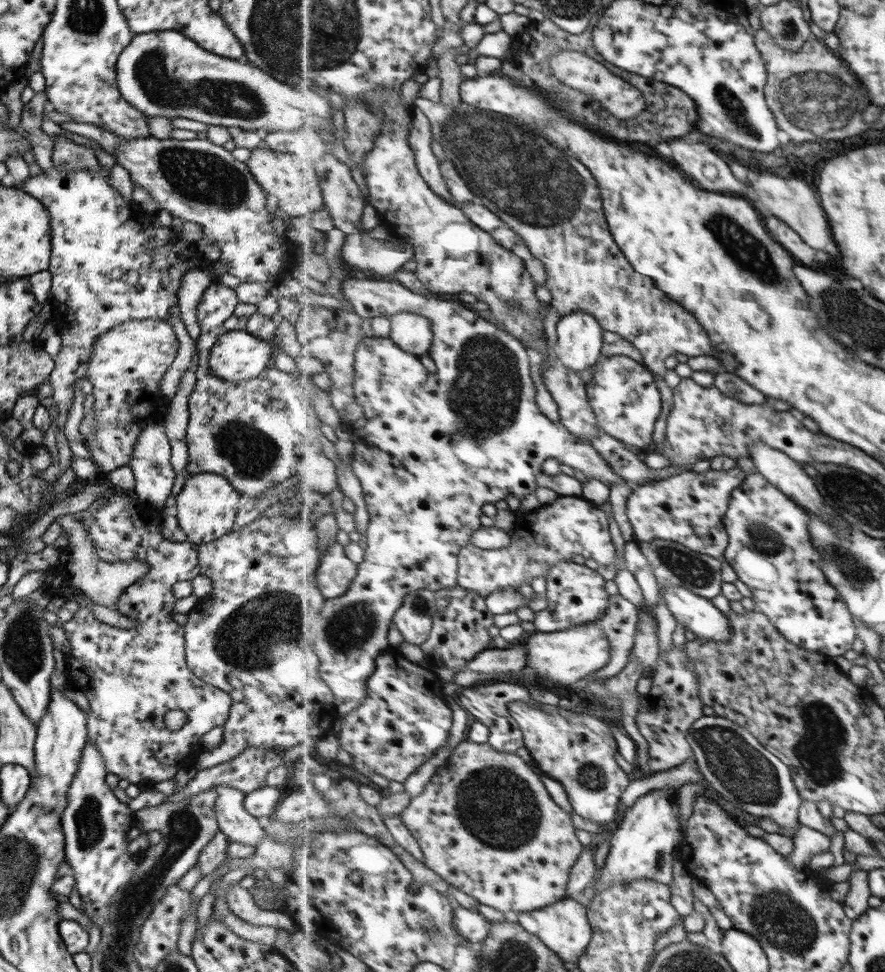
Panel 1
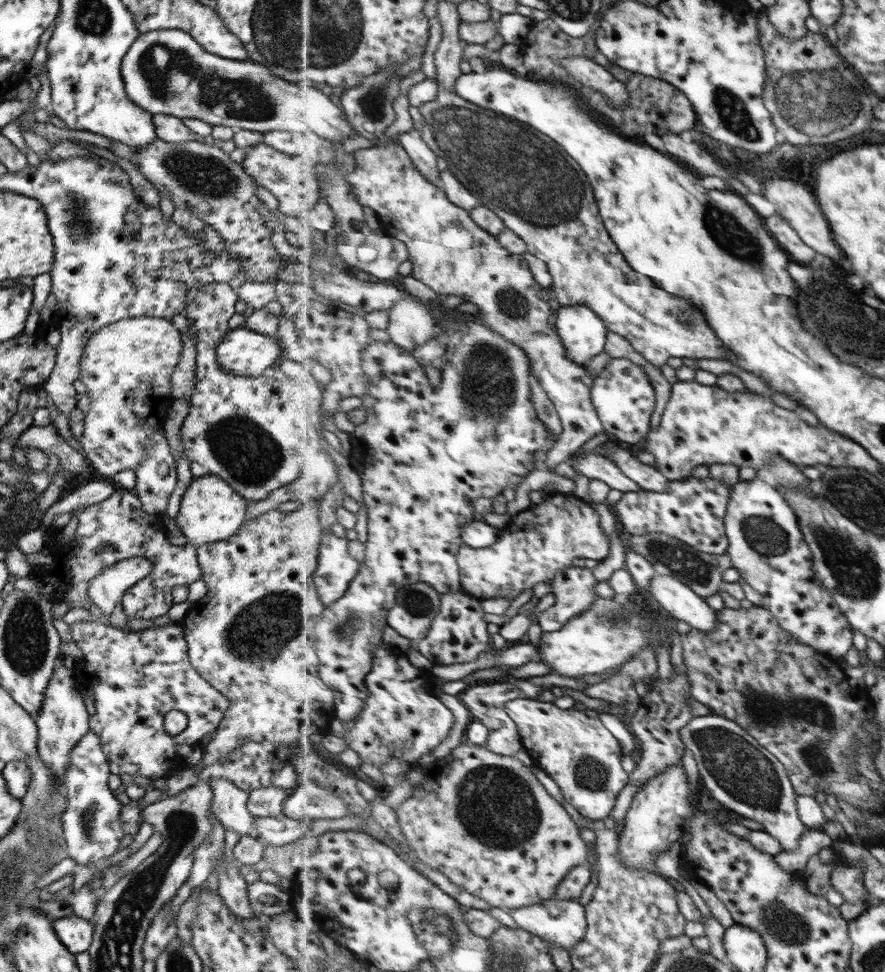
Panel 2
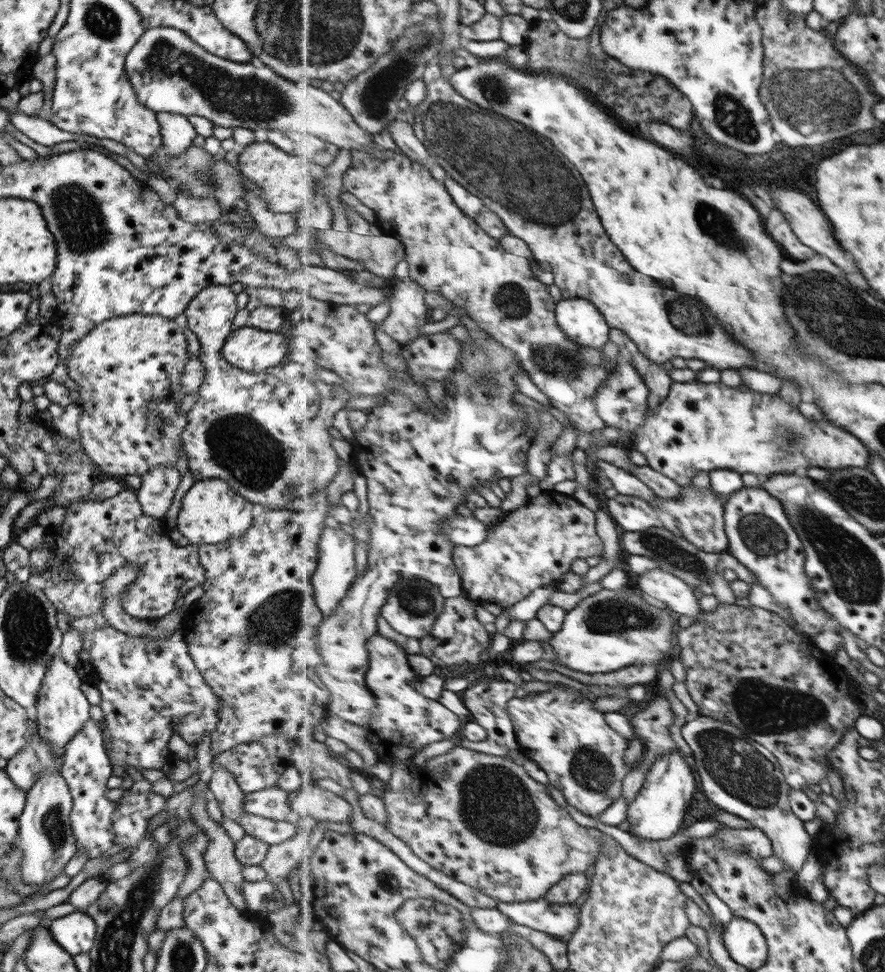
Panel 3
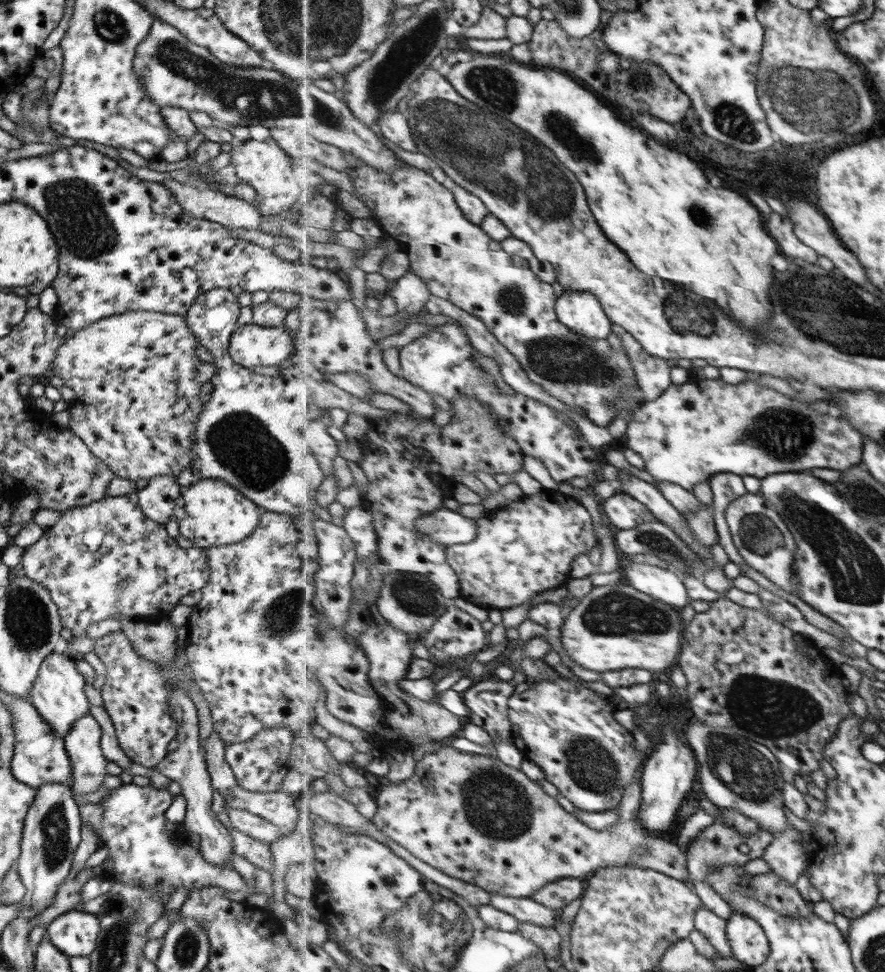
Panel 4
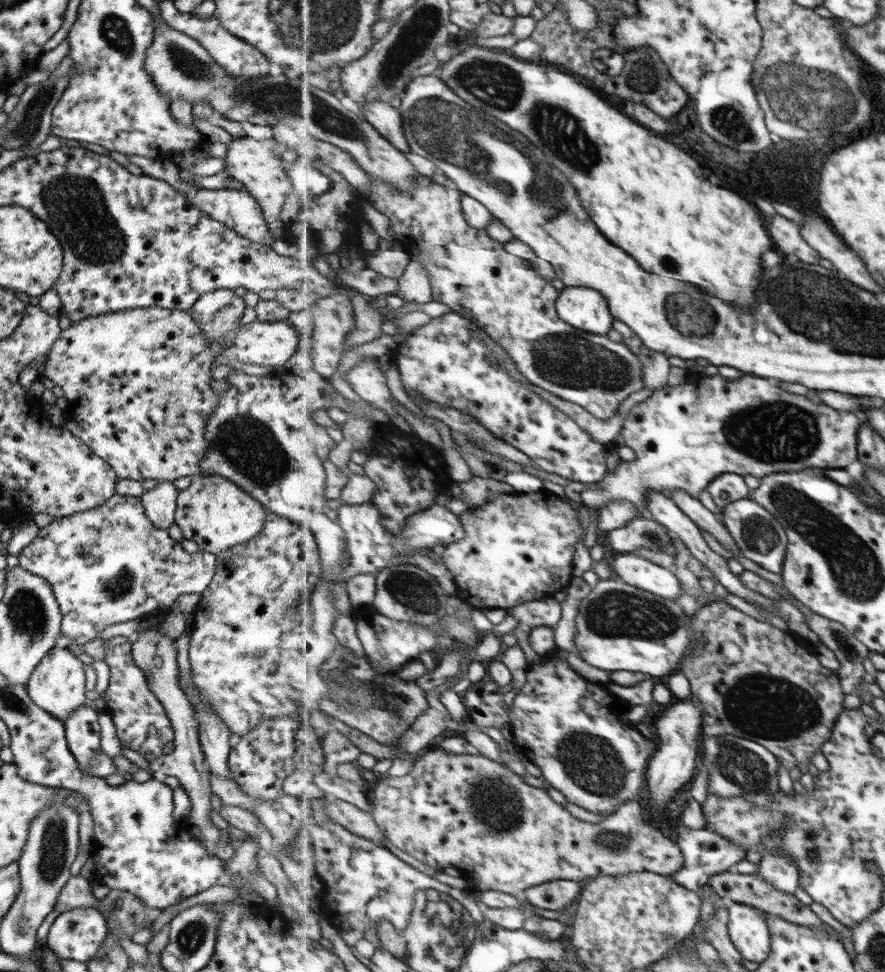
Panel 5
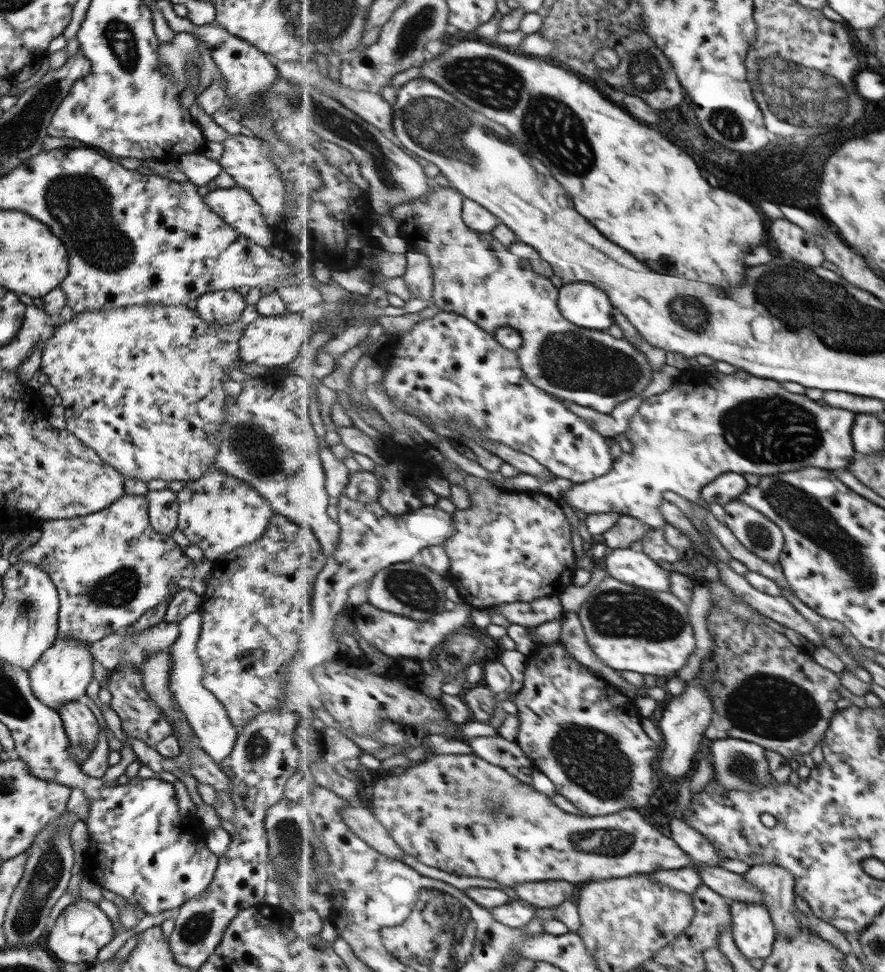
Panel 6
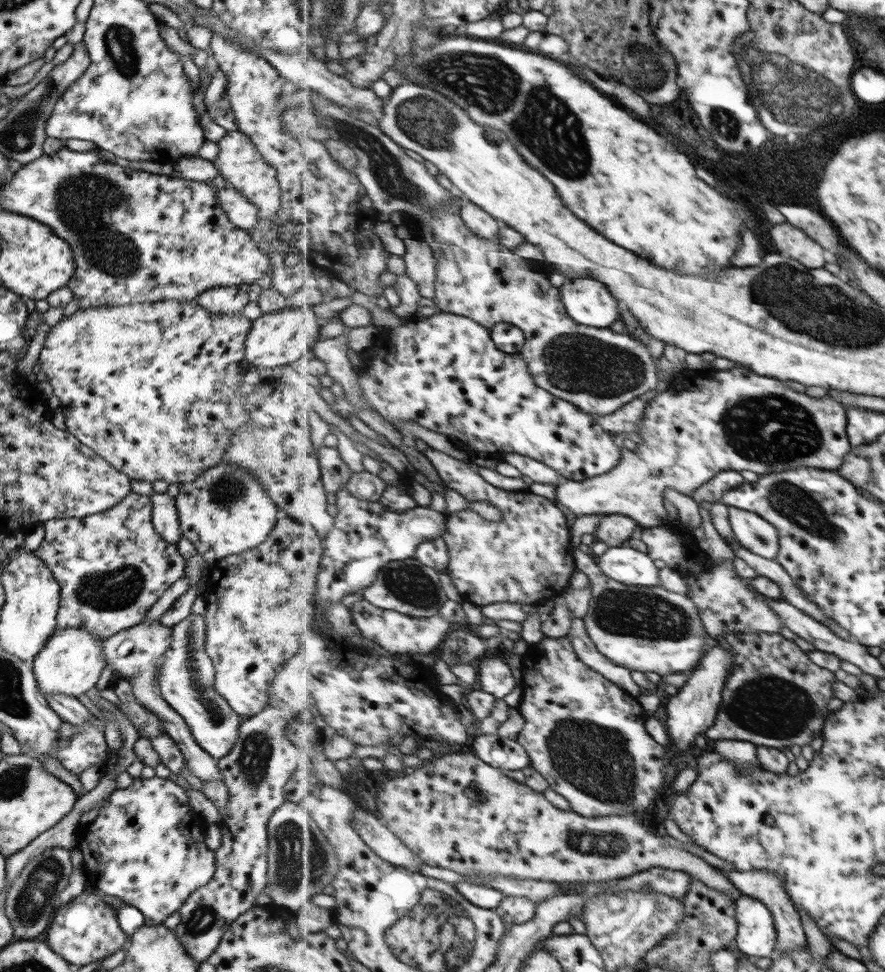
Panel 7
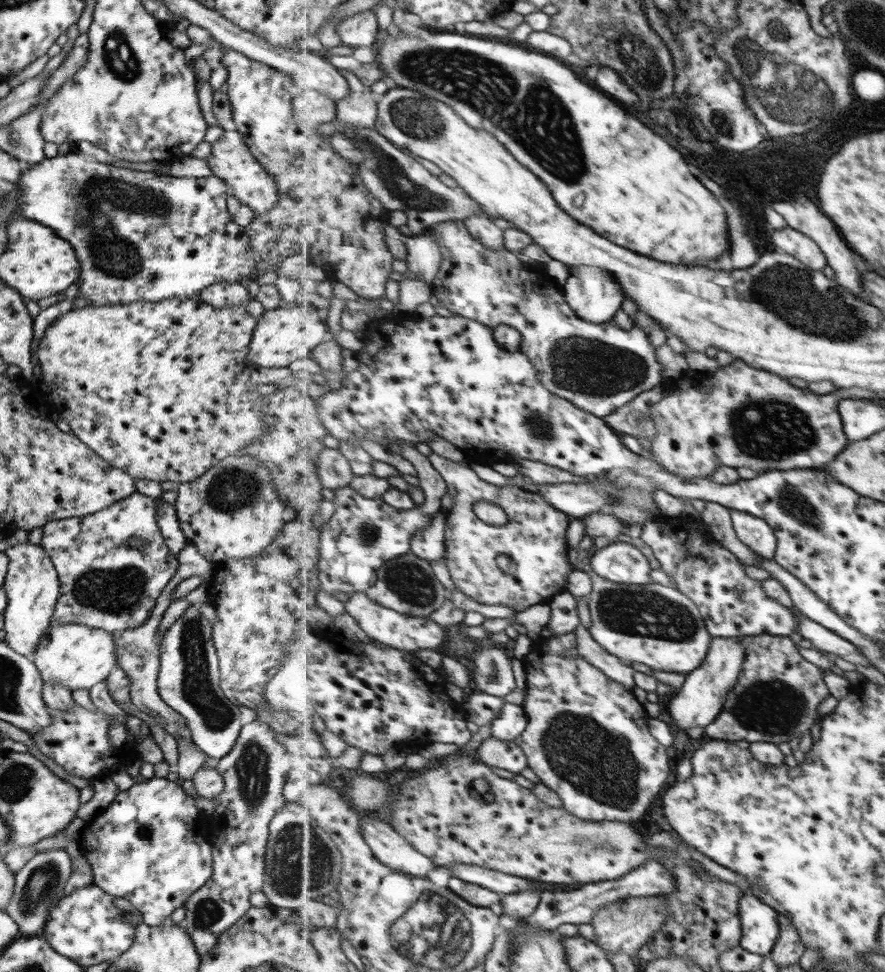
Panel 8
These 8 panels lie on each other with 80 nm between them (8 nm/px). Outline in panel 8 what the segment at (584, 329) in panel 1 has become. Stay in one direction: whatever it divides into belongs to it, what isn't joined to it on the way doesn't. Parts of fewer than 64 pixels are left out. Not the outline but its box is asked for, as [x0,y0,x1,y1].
[562,266,626,325]

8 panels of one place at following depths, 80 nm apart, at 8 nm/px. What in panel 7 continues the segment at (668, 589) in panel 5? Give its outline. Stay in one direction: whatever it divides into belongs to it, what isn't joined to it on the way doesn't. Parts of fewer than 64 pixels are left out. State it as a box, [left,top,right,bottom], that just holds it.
[597,544,661,587]

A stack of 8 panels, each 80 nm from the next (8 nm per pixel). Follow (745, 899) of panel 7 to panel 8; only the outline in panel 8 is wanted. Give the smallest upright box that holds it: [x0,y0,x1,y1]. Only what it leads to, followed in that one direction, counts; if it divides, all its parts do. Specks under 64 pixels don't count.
[740,893,780,956]

